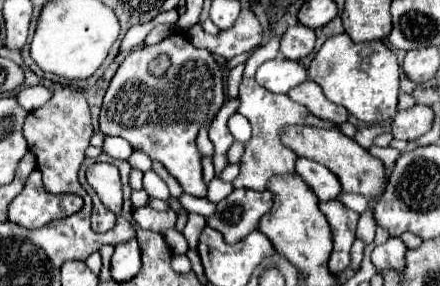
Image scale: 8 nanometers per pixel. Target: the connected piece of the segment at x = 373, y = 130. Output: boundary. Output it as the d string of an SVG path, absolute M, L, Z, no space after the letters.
M364 126L364 128L360 128L358 132L356 132L356 136L354 136L354 140L362 146L362 148L370 148L372 146L372 140L378 136L378 134L382 134L382 132L386 132L386 128L382 128L382 126Z

